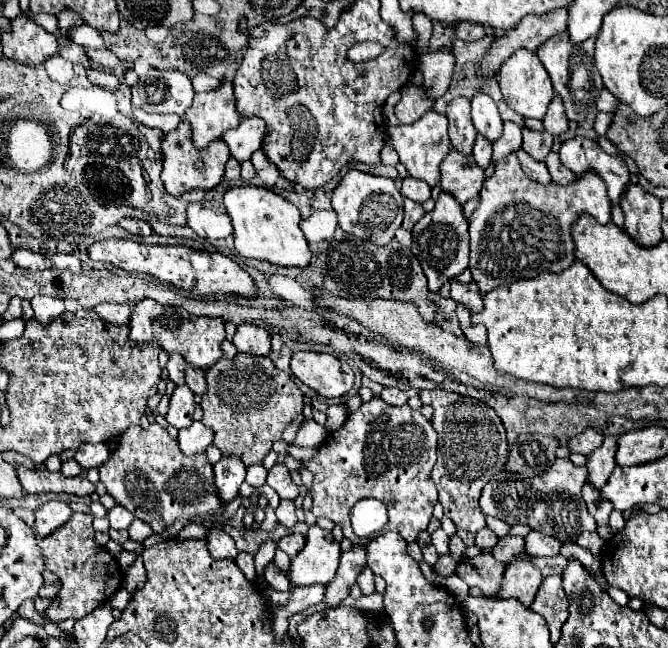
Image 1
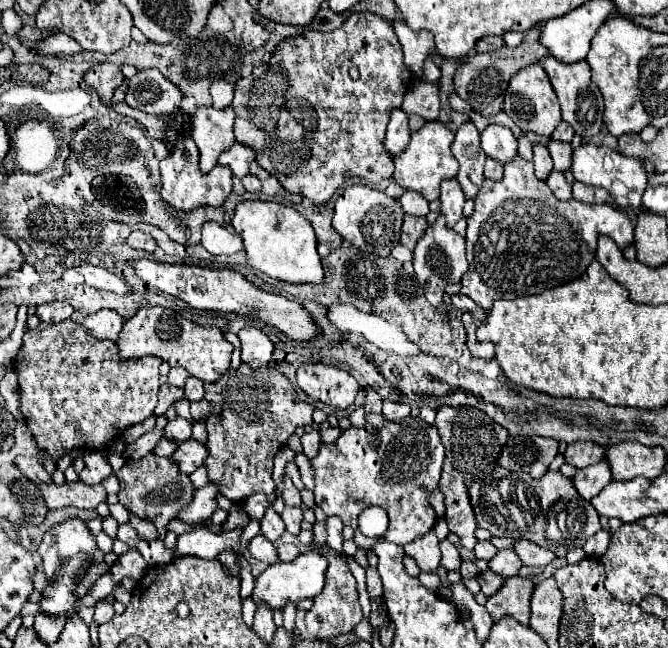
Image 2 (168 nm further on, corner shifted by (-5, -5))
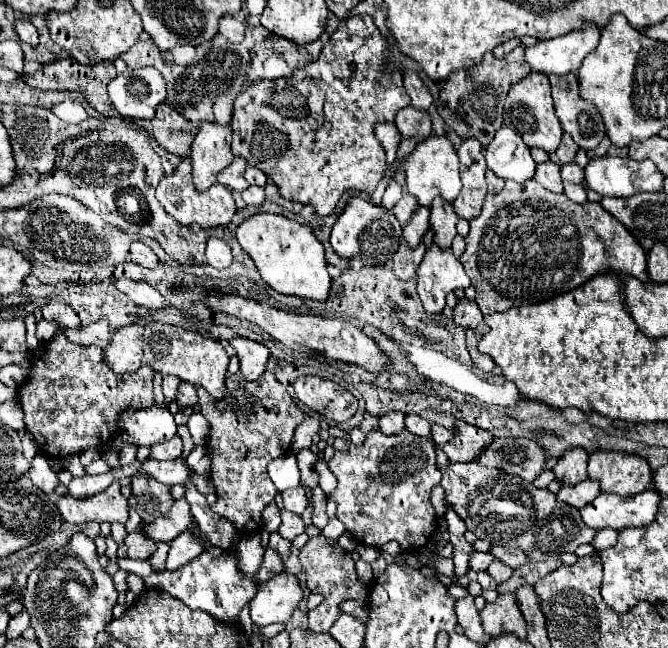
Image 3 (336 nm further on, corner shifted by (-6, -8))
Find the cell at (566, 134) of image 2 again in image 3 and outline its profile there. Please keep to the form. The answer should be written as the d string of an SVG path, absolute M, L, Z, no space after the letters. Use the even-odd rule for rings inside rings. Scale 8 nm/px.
M564 133L564 135L562 135L562 141L560 141L558 149L556 149L556 155L558 155L560 163L570 163L570 161L574 161L576 151L578 151L578 145L574 145L574 139L572 139L568 133Z

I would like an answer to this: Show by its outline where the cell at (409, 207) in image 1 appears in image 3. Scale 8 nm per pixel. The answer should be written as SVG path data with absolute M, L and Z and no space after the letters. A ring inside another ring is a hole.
M402 241L394 255L394 273L400 279L416 279L416 269L424 257L424 251L426 251L424 243L418 243L416 247L408 247Z

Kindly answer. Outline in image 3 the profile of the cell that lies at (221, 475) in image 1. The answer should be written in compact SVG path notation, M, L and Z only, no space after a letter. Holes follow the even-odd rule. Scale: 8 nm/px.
M178 499L178 501L174 501L172 509L166 515L144 525L144 533L154 541L170 543L174 537L188 531L192 521L194 521L194 517L192 517L190 503L186 499Z

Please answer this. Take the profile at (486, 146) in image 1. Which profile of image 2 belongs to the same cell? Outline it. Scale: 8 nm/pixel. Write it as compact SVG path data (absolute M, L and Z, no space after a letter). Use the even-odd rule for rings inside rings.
M487 158L487 162L485 162L485 178L501 180L503 178L503 166L499 162L493 162L493 158Z

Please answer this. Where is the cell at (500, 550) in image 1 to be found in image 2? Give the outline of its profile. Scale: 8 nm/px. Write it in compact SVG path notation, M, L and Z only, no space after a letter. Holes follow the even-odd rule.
M505 548L505 550L499 550L491 560L489 560L489 568L503 576L503 578L511 578L511 576L517 576L519 574L519 568L521 568L521 562L517 558L517 554L513 554L513 550Z

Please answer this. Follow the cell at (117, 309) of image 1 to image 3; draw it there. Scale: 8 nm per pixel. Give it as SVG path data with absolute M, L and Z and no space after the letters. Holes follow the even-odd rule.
M98 319L90 325L82 325L78 329L66 329L64 331L66 337L76 343L76 345L98 345L102 349L106 349L112 341L112 329L108 325L108 319Z

